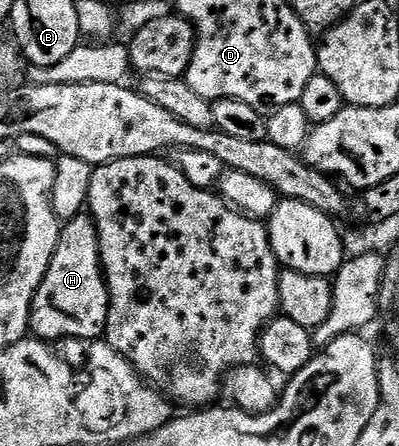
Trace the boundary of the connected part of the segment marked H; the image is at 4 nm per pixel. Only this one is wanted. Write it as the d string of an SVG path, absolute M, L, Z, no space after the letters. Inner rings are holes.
M79 215L63 222L50 267L32 300L33 314L48 313L56 337L77 337L85 343L103 338L108 318L108 284L100 266L96 227L91 216Z

